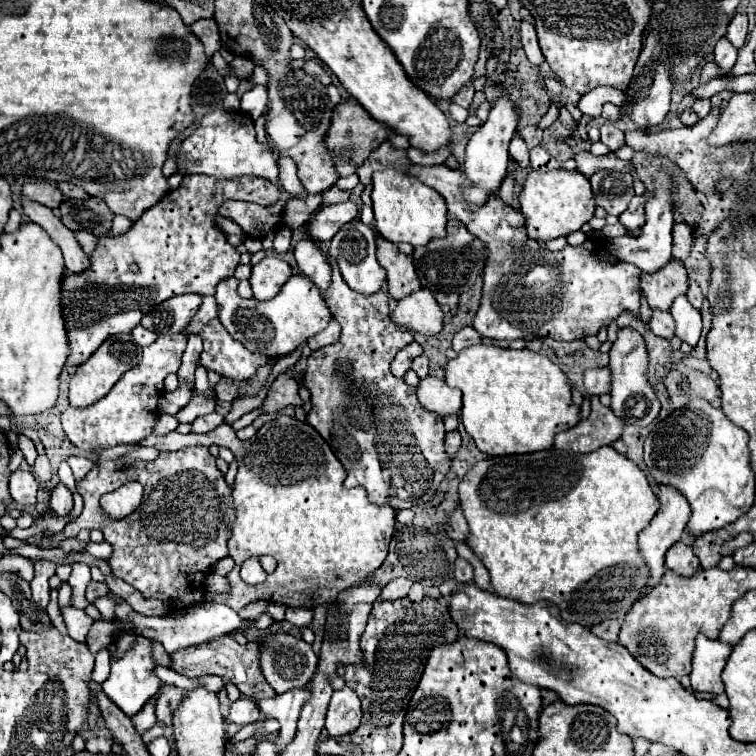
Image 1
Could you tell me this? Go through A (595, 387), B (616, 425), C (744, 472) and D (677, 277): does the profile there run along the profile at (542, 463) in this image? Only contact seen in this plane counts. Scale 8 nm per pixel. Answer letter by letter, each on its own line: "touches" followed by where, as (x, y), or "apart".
A: apart
B: touches (581, 452)
C: touches (648, 476)
D: apart

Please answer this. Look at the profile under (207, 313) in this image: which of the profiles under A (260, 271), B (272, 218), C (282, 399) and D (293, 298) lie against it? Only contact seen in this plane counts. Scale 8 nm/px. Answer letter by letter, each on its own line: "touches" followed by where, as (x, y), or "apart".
A: apart
B: apart
C: apart
D: touches (217, 305)

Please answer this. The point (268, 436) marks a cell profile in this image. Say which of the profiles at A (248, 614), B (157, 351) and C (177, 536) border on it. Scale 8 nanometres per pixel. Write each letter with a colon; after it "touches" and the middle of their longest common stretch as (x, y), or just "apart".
A: touches (253, 601)
B: touches (146, 436)
C: touches (234, 520)

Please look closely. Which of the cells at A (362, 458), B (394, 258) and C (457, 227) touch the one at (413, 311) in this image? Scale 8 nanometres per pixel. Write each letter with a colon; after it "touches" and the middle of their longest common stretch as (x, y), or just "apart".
A: touches (392, 320)
B: touches (410, 294)
C: touches (428, 289)

